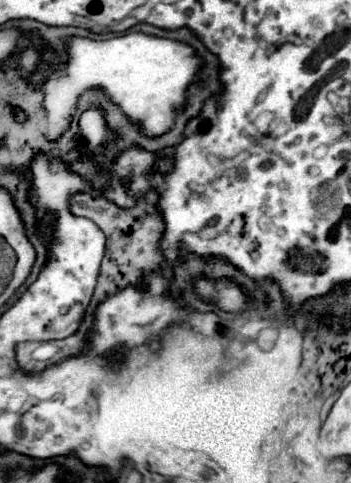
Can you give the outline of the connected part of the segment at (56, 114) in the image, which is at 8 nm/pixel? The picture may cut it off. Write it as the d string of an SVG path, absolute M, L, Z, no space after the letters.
M139 32L117 36L111 40L73 38L69 64L53 70L45 82L45 108L49 140L55 140L71 122L71 114L79 96L87 88L103 88L131 120L139 120L149 136L165 134L175 120L175 110L185 104L185 90L195 80L201 60L187 44L155 38Z

